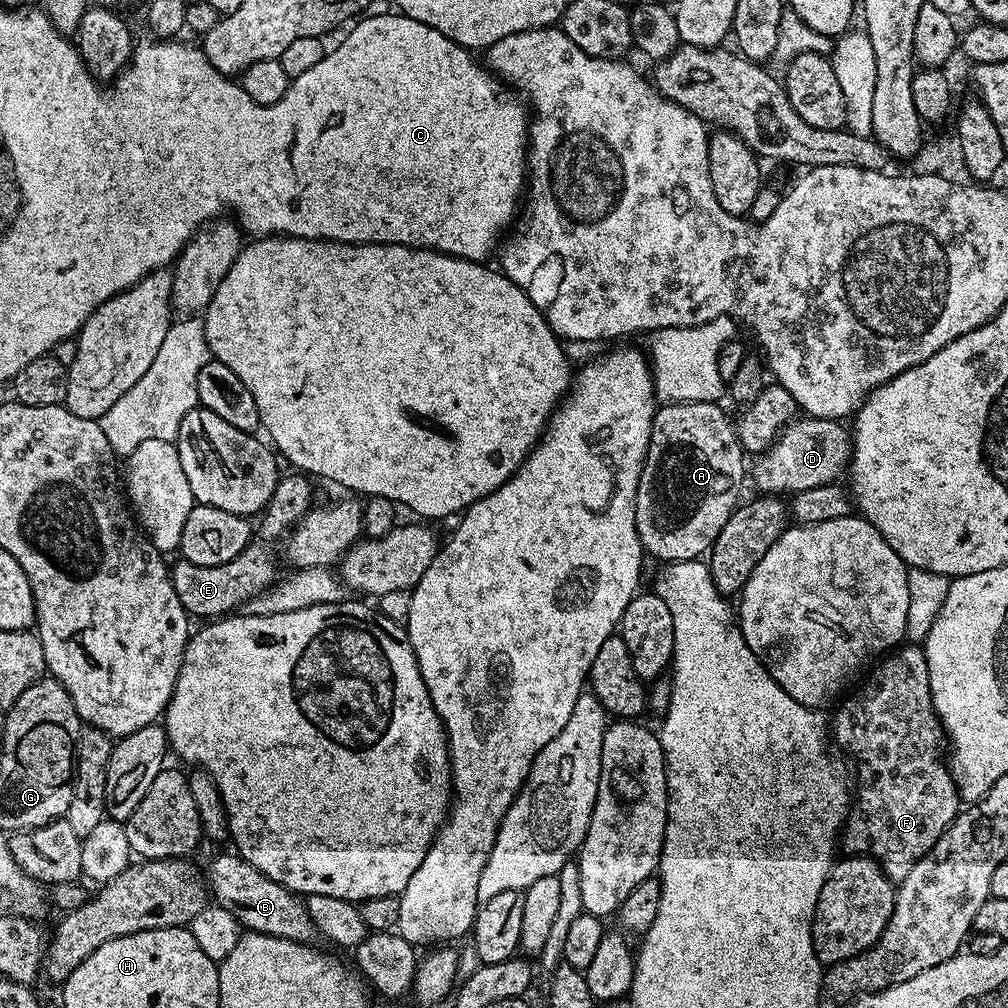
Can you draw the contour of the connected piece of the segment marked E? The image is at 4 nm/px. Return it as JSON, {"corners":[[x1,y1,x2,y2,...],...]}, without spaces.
{"corners":[[256,538,253,539,247,548,242,550,242,554,238,559,222,562,218,566,198,566,189,560,177,559,177,564,173,563,170,568,174,594,178,594,178,602,182,602,182,606,187,610,189,617,208,616,204,618,223,618,243,609,248,601,254,599,255,596,259,596,277,582,276,556,278,560,277,545,275,548,274,545,263,544,260,538]]}

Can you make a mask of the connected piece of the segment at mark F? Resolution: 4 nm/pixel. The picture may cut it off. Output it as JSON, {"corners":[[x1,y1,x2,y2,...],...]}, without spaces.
{"corners":[[900,646,891,654,885,655,883,659,875,665,876,669,863,677,864,685,841,706,836,712,836,717,830,720,830,736,836,744,856,763,856,784,854,780,854,799,850,804,848,818,844,822,843,829,838,837,838,844,845,853,863,854,872,857,880,864,880,869,887,874,889,880,899,882,910,874,910,870,932,847,942,838,942,834,952,825,962,808,962,797,956,790,956,782,952,778,949,765,940,757,940,743,945,743,946,733,941,725,940,719,936,717,936,712,932,709,932,695,930,694,930,676,924,658,924,649,920,646]]}

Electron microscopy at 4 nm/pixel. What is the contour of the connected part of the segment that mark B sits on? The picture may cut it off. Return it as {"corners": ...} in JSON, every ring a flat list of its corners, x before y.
{"corners":[[239,854,231,855,220,856,217,860,210,861,206,867,206,879,214,903,230,910,230,914,238,918,241,929,311,945,318,933,314,922,310,922,310,914,301,897,266,878,266,874,254,870,254,866,250,866,250,862,243,860]]}

